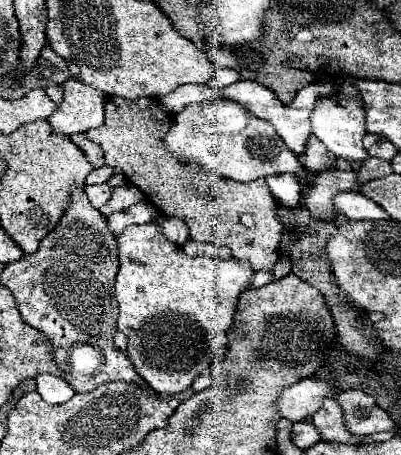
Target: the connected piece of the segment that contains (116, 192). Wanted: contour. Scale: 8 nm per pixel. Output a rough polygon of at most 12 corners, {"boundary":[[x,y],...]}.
{"boundary":[[118,186],[100,208],[104,216],[130,208],[144,194],[136,186]]}

